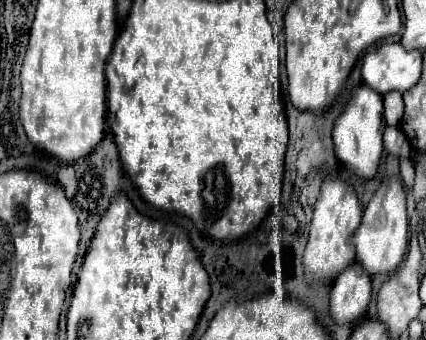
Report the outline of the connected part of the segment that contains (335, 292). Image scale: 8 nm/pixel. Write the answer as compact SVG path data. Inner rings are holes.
M356 261L338 275L330 293L330 313L336 323L356 323L364 319L370 303L370 275Z

